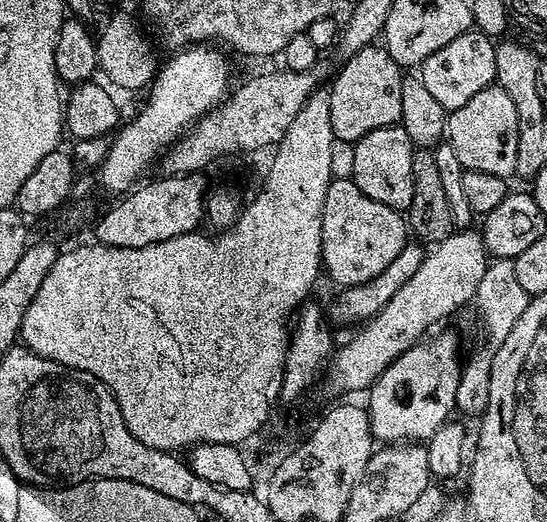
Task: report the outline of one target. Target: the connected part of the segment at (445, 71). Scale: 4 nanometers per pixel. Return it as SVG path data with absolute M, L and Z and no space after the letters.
M474 28L463 32L463 36L455 36L451 44L443 44L439 52L431 52L431 56L421 62L419 76L423 85L431 91L431 96L443 104L445 111L452 112L463 108L463 104L467 104L471 96L483 92L483 88L494 85L497 77L496 51L494 39Z

